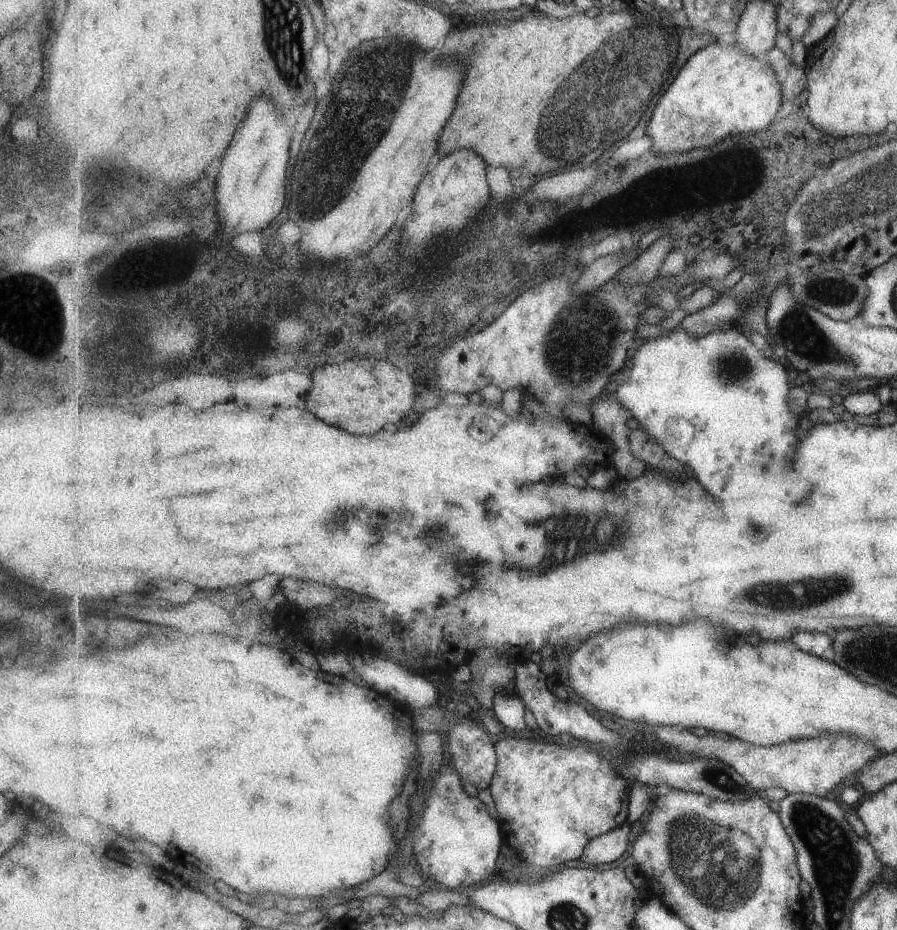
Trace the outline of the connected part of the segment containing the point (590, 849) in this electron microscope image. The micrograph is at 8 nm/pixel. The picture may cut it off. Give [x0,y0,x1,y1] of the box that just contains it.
[581,822,632,868]

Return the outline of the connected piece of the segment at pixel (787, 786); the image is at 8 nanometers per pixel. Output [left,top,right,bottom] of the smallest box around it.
[653,726,877,797]

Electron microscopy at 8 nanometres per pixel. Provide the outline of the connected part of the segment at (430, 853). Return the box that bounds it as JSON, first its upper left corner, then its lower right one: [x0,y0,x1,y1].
[413,763,504,890]

